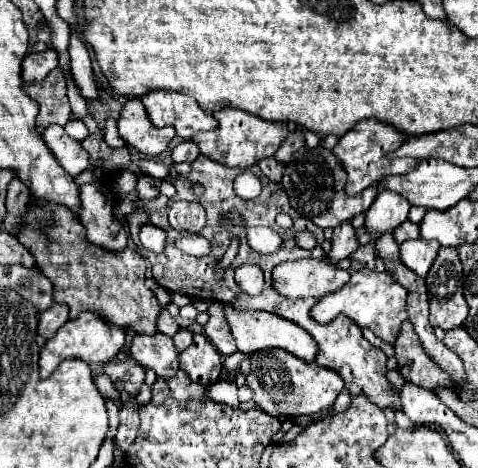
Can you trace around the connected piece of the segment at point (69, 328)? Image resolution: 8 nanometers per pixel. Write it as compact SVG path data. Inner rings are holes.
M85 311L77 319L69 319L55 333L55 337L51 337L43 345L41 359L39 359L39 367L41 367L39 373L41 373L43 379L47 379L65 357L79 357L79 359L83 359L89 365L91 363L107 363L107 361L115 359L115 355L119 353L123 343L125 343L125 327L117 327L113 323L107 323L105 317L101 317L99 313Z

